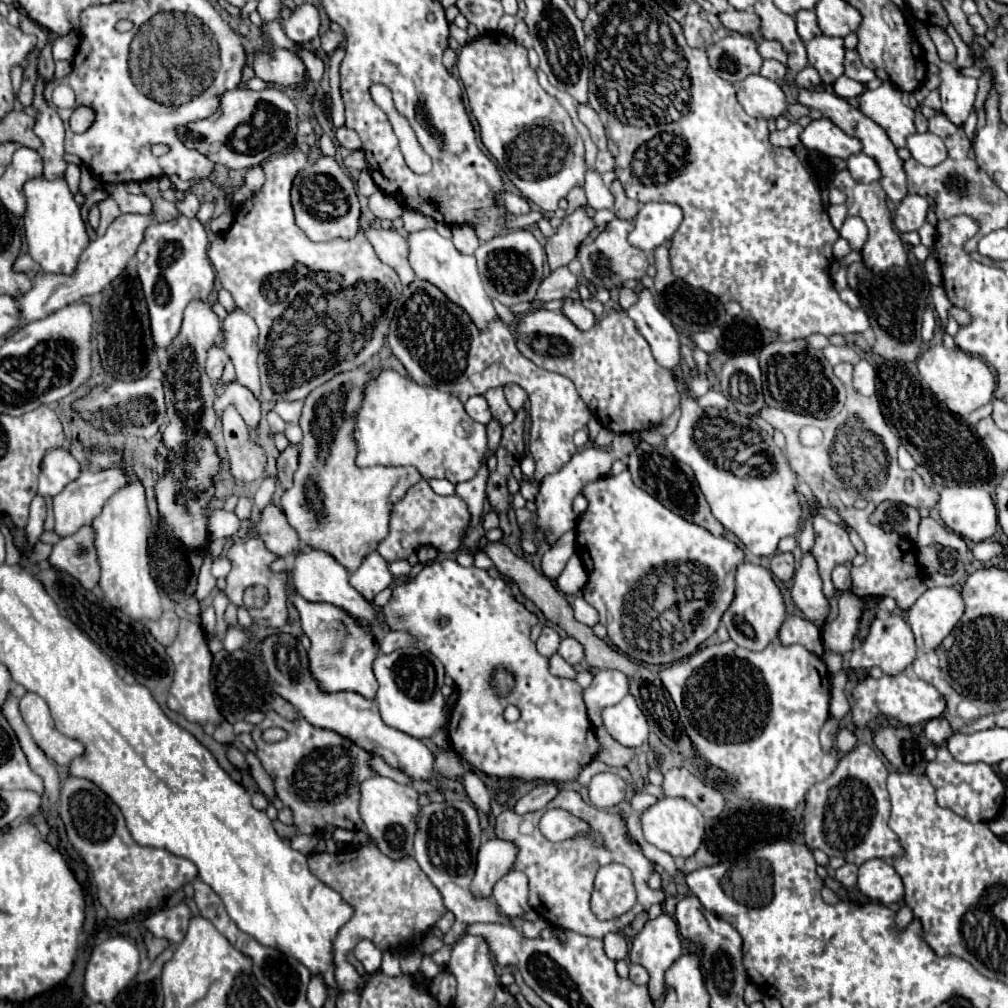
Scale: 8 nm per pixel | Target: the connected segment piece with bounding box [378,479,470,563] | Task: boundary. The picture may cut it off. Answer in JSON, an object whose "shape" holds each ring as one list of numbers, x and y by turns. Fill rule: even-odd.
{"shape":[[420,479,416,485,408,489,404,499,392,507,390,535,380,543,378,553,388,563,398,559,408,559,412,553,416,553,424,545,430,545,446,555,454,553,460,549,460,533,464,531,468,519,470,519,468,505,460,497,456,495,440,497,430,489,426,479]]}

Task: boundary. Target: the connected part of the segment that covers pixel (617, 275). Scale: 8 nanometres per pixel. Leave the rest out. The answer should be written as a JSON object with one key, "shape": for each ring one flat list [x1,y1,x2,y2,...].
{"shape":[[612,219,606,229,590,243,580,245,578,261,582,263,582,273,590,281,592,287,604,287,608,291,616,291,624,287,626,281,640,281,648,271,648,259,644,251,632,247,628,243,628,233,632,231,632,223,624,219]]}

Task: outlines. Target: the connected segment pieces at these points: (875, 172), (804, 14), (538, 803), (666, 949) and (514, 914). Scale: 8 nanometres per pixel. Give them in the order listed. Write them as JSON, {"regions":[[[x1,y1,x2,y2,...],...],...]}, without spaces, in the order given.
{"regions":[[[866,153,852,155,852,159,848,159,846,163,848,163,848,171,852,173,852,177,856,181,874,183,874,181,880,181,880,177,882,177,878,163,872,157,868,157]],[[798,11,796,13,796,25,798,25,798,35,802,37,804,43,822,33,818,27,814,11]],[[538,783,528,795,524,795,524,797,514,805,514,813,524,815,524,813,540,811,540,809,544,809,546,803,550,803,556,795,558,795,558,789,556,789,554,783]],[[662,913,658,919,652,919,644,929,634,937,630,949,630,961,640,963,650,973,648,993,652,1001,660,999,666,993,664,973,670,965,682,955,682,941,678,935,676,921]],[[508,871,500,883,496,883,492,897,500,911,510,919,522,919,532,907,528,905,528,879,520,871]]]}

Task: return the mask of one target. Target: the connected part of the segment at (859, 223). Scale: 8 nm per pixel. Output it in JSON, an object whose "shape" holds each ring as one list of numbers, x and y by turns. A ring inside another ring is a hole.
{"shape":[[848,217,840,227,840,235,850,243,852,249,860,251,868,239,868,227,860,217]]}

